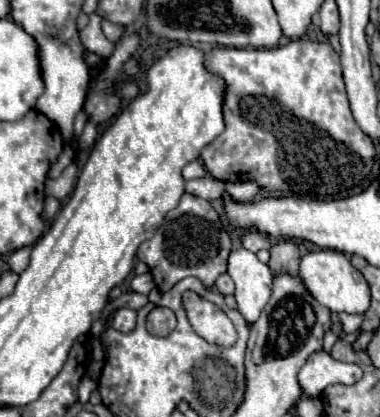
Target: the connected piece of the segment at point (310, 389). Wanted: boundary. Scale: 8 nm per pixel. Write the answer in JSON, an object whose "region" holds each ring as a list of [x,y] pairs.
{"region":[[[320,350],[312,354],[308,362],[300,368],[298,384],[306,396],[318,398],[326,386],[332,386],[332,384],[350,386],[356,380],[360,380],[360,376],[362,376],[360,366],[332,360],[330,354]]]}

